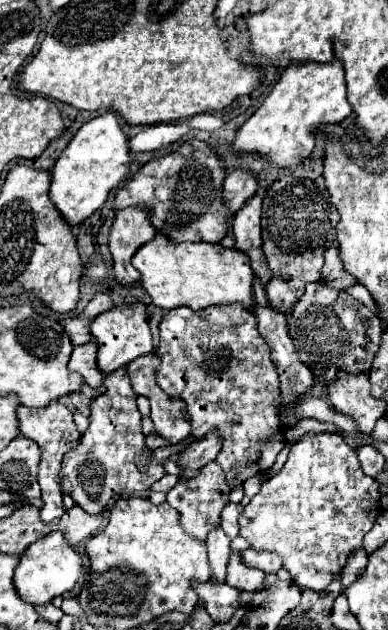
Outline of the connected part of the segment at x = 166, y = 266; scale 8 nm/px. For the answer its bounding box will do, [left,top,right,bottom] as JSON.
[132,233,252,311]

